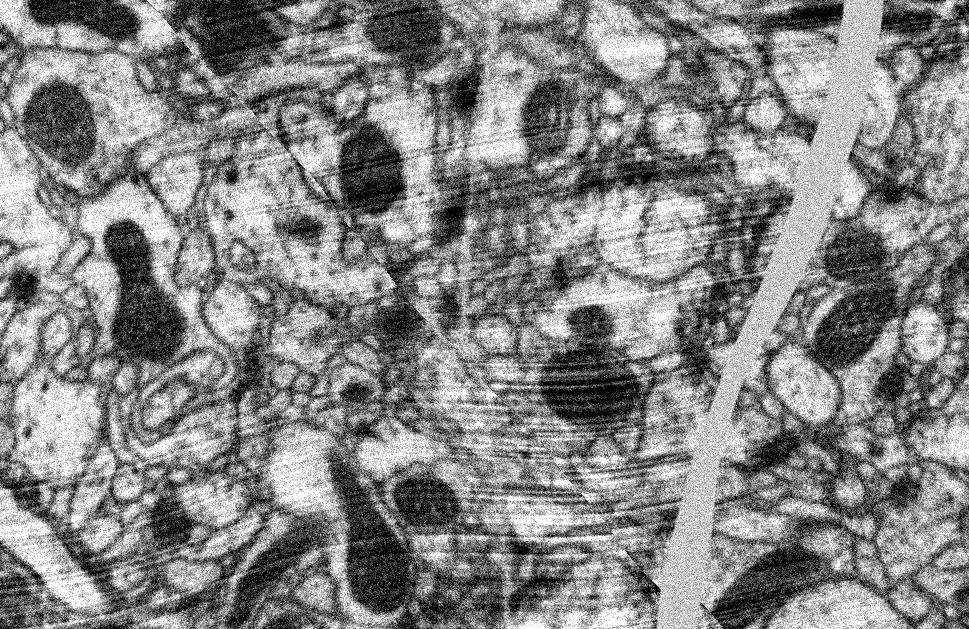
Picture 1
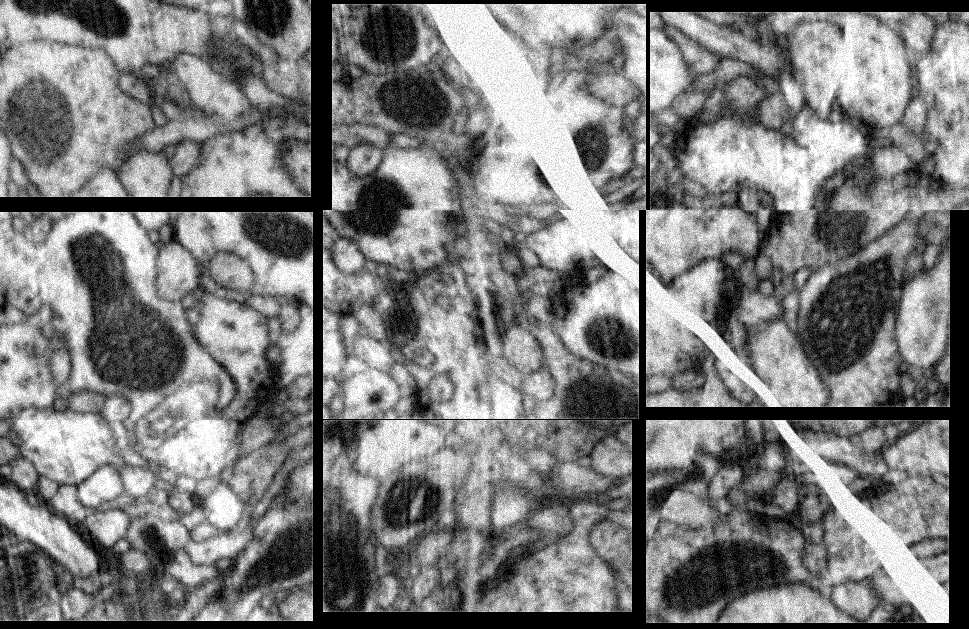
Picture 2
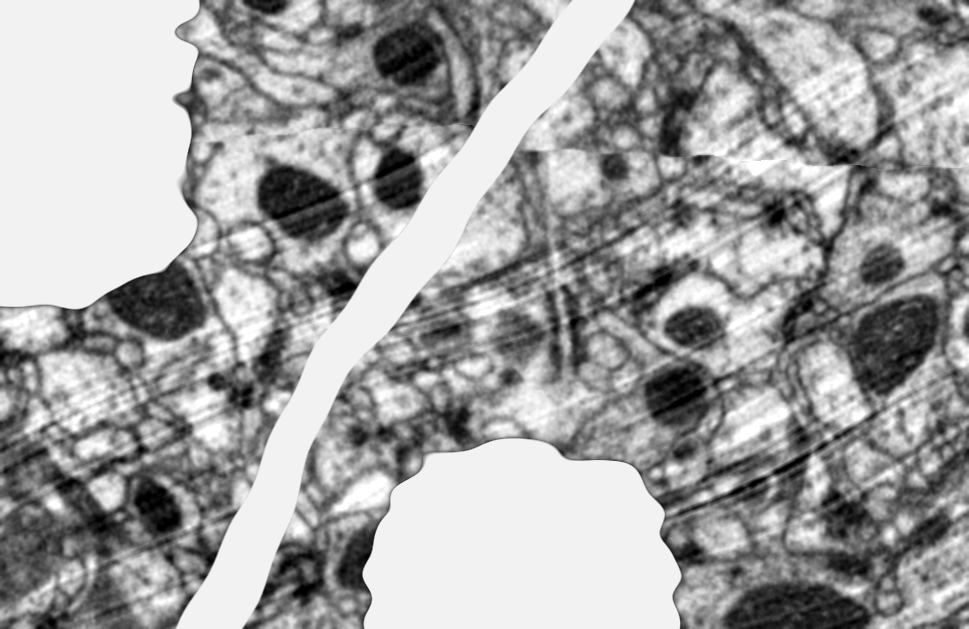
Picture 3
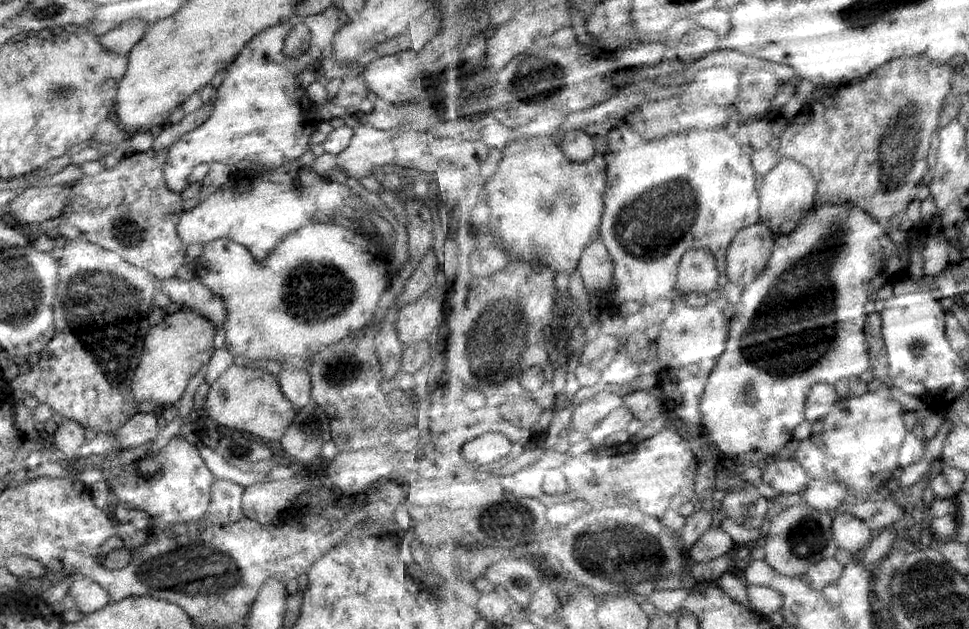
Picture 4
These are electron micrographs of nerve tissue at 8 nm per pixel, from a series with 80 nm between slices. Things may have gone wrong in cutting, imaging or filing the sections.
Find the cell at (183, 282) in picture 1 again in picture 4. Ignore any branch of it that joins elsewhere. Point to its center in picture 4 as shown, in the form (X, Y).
(748, 255)

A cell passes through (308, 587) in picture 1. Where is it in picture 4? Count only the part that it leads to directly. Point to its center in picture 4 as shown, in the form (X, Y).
(622, 621)

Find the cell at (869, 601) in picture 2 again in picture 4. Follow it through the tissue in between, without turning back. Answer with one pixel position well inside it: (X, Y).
(86, 596)

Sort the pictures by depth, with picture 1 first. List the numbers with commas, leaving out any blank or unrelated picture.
1, 2, 3, 4

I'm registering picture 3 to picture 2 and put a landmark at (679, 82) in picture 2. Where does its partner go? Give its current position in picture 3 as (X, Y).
(660, 73)

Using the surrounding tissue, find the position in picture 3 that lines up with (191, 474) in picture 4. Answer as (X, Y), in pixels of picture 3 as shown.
(804, 508)

